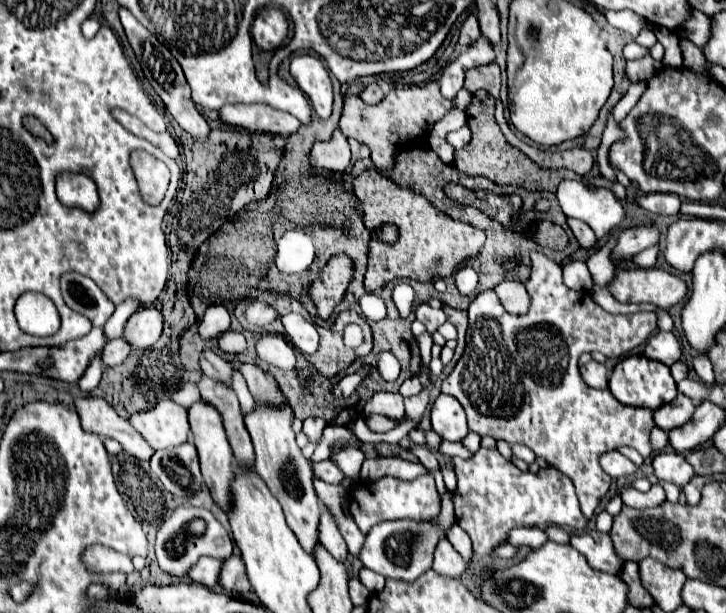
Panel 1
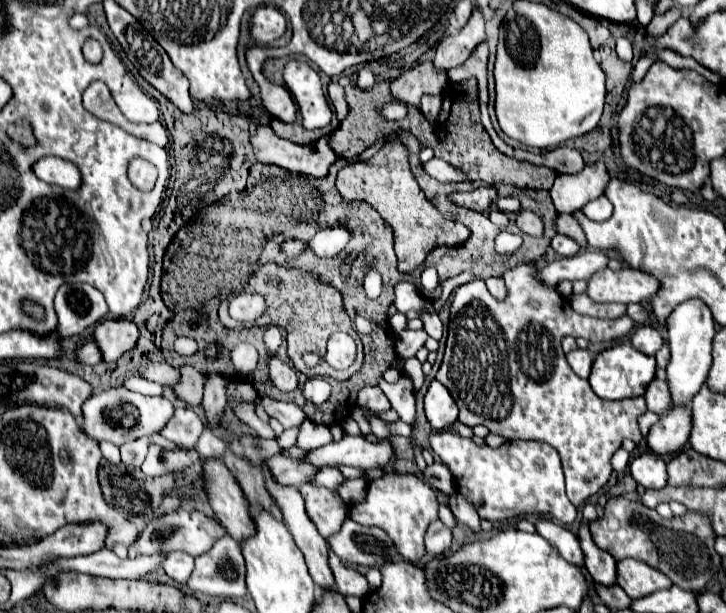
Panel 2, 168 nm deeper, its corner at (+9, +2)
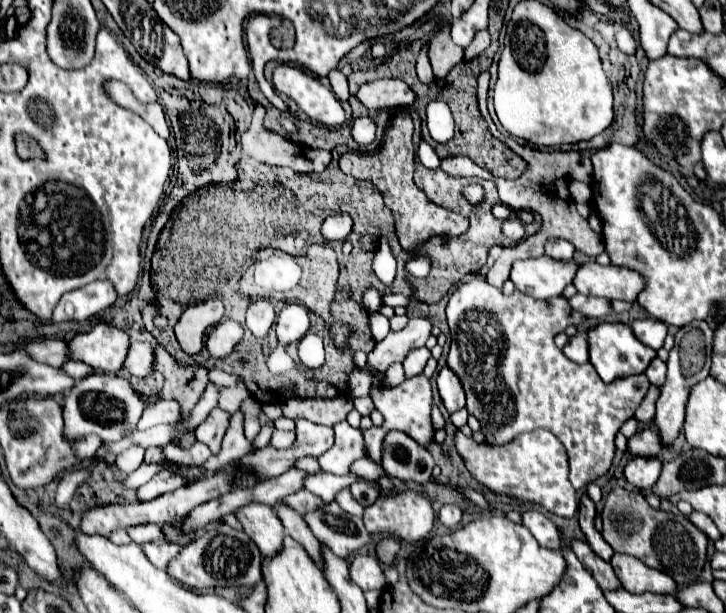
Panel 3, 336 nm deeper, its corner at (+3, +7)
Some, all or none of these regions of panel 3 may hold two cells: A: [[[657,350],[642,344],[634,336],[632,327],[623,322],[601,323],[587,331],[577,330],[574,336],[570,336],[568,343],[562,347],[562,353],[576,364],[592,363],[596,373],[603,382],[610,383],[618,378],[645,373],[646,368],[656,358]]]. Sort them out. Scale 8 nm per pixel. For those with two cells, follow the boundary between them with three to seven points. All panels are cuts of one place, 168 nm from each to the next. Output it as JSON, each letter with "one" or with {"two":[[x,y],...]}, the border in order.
{"A":{"two":[[587,331],[587,347],[589,362]]}}

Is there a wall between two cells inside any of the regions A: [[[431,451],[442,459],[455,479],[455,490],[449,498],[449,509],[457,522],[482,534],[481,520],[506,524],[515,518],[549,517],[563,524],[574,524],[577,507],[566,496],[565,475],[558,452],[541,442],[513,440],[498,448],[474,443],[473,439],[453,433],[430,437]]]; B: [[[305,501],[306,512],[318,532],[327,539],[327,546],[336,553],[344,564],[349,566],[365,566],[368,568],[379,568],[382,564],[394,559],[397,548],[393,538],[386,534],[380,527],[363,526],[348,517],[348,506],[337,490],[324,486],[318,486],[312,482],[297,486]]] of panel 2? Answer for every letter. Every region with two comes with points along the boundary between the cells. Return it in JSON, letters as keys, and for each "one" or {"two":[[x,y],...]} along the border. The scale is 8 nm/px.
{"A":{"two":[[455,490],[472,505],[481,519]]},"B":{"two":[[347,516],[340,529],[327,539]]}}

